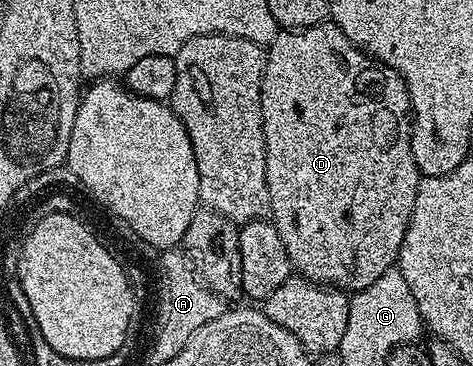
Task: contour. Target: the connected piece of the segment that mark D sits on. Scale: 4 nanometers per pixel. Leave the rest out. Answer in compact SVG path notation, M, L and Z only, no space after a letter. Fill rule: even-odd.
M324 20L304 30L280 32L265 50L267 63L261 80L261 116L263 117L263 135L265 136L265 176L269 184L271 201L270 217L277 232L285 244L292 267L302 277L311 282L330 284L344 292L354 292L369 288L377 276L392 269L398 263L399 249L403 246L409 220L413 216L413 204L417 200L417 188L421 177L413 148L411 147L411 128L413 111L411 93L401 75L393 68L384 66L364 54L358 46L347 39L345 32L330 20Z

